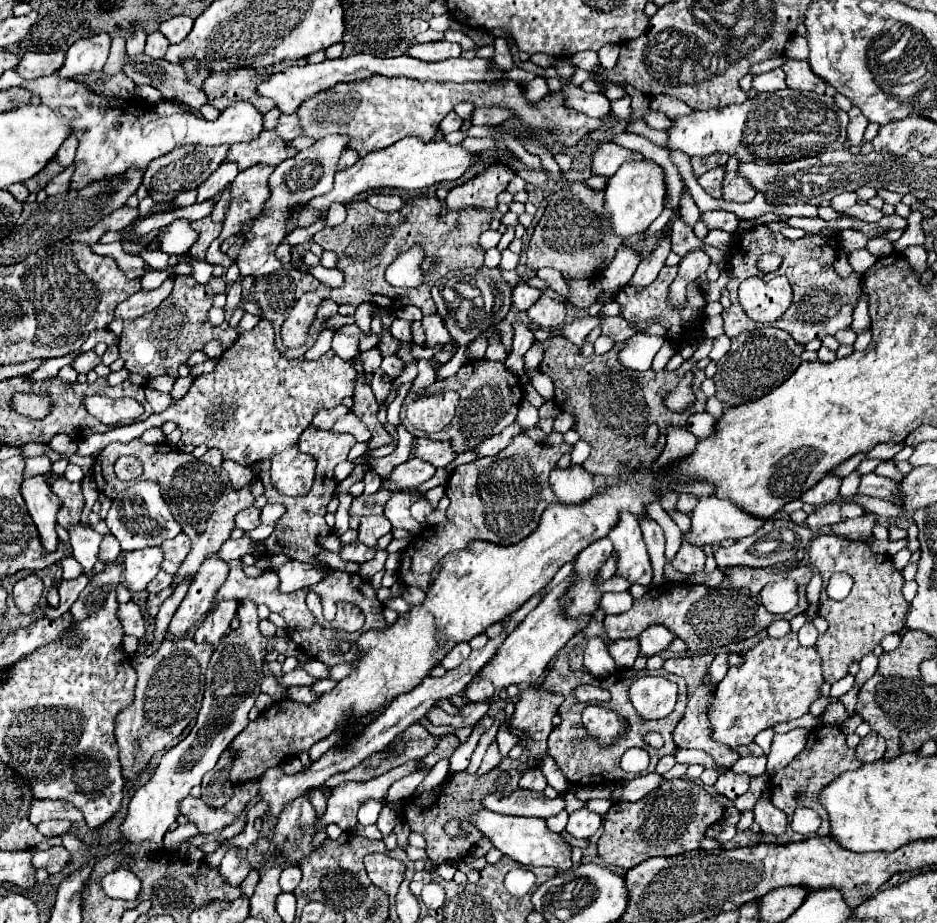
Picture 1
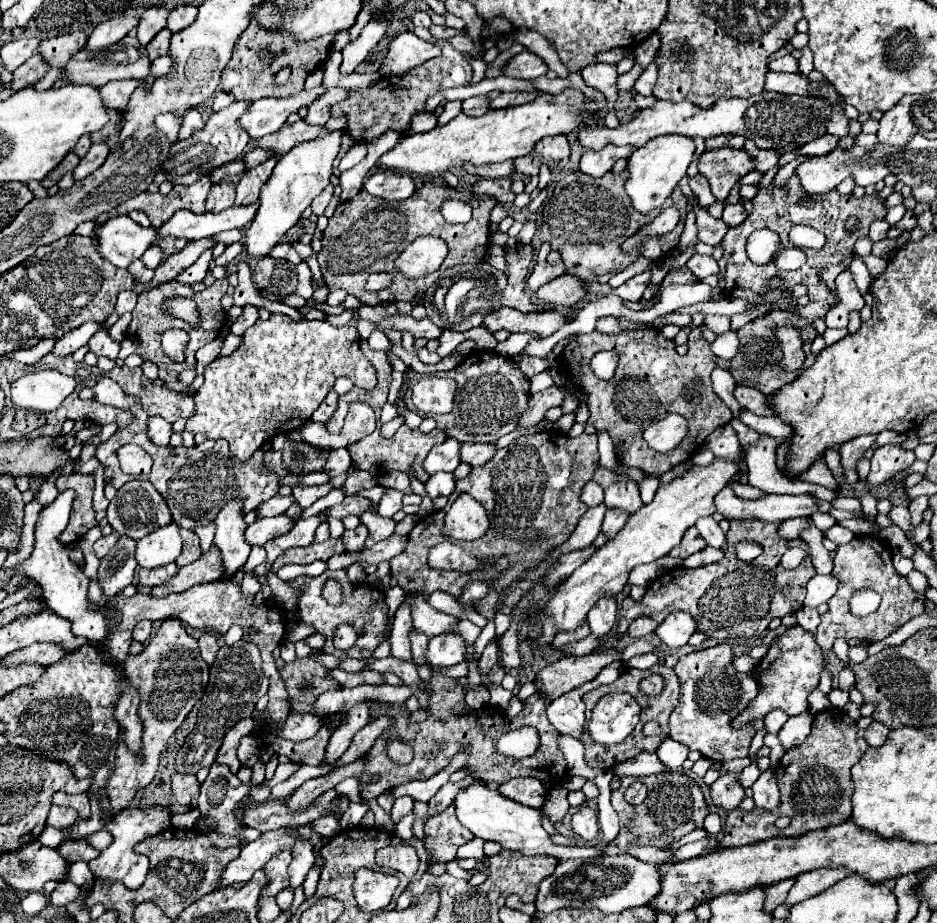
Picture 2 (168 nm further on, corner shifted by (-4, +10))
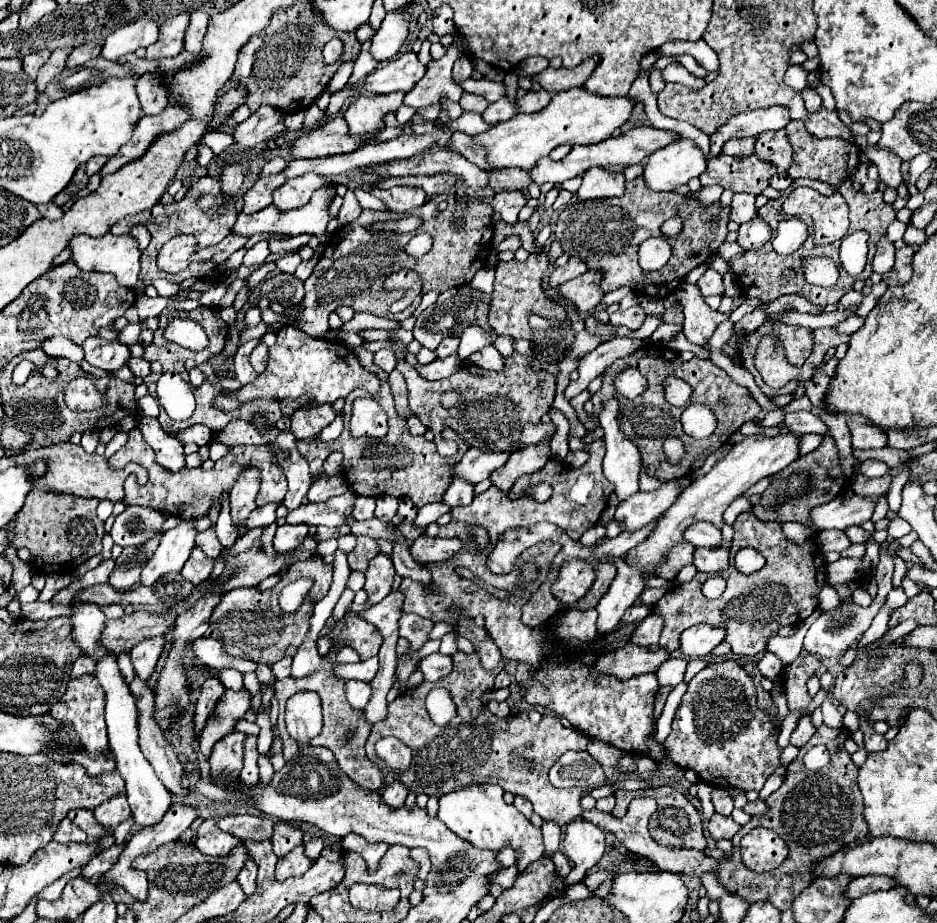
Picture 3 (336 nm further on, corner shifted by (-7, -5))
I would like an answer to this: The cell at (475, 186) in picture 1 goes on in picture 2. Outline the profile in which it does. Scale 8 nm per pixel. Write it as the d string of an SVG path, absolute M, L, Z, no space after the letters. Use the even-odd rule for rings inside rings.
M496 178L496 180L478 180L474 184L474 194L486 194L496 198L502 204L514 202L516 194L512 192L512 180L510 178Z

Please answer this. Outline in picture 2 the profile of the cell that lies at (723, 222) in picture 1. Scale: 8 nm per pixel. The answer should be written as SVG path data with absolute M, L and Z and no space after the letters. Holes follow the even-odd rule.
M726 204L724 206L724 214L722 214L722 220L728 224L728 226L740 226L744 220L748 218L748 212L742 204Z

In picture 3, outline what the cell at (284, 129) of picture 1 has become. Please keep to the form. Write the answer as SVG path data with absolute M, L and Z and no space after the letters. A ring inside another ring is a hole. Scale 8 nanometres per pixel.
M389 93L389 95L371 95L359 97L347 109L343 119L347 121L353 135L369 135L385 125L385 117L395 113L403 103L405 93Z

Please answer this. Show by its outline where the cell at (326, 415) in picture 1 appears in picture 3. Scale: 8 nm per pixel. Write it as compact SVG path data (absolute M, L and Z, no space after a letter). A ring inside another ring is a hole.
M329 403L323 407L315 407L313 411L297 409L291 415L291 433L297 439L315 439L321 433L321 429L325 429L335 417L337 411Z

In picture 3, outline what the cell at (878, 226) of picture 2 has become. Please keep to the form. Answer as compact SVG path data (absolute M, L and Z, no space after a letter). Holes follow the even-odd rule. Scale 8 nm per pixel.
M887 239L881 241L873 257L873 271L887 273L893 267L893 257L895 257L895 245L889 243Z

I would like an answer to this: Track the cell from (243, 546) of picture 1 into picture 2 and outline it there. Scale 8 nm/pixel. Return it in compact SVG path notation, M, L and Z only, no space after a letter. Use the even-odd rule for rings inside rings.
M286 514L276 516L276 518L256 520L256 522L250 524L248 530L246 530L246 542L248 542L250 546L254 546L254 544L264 546L268 540L290 532L292 526L294 526L294 520L290 520Z

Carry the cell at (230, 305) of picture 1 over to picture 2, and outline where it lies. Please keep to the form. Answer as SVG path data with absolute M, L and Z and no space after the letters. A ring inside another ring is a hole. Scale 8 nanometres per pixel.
M334 130L316 140L298 144L278 160L272 176L262 186L258 214L244 236L244 246L250 256L268 256L268 252L280 242L280 238L300 220L304 208L308 208L310 202L330 184L332 162L340 152L340 136L342 132Z

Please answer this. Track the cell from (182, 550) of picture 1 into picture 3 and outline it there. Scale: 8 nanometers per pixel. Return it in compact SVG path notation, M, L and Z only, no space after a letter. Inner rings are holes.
M195 547L191 551L191 557L187 559L181 575L183 575L183 579L197 585L197 583L205 581L211 575L211 571L213 571L213 561L209 557L205 557L205 553L201 549Z

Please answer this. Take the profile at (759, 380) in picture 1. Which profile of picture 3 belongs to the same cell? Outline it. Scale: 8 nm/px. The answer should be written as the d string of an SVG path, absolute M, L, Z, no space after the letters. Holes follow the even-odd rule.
M817 329L817 331L811 331L813 335L813 353L811 353L811 373L809 373L809 381L813 379L813 375L817 373L819 365L823 363L823 357L827 353L827 349L831 345L839 345L839 343L845 343L849 341L849 335L837 335L835 329Z

